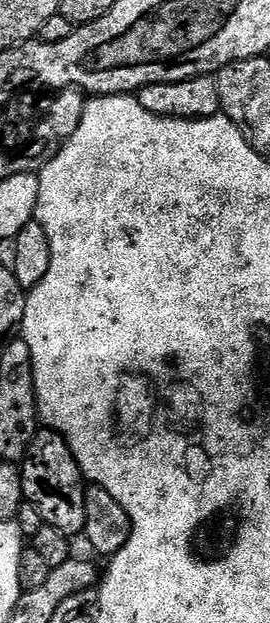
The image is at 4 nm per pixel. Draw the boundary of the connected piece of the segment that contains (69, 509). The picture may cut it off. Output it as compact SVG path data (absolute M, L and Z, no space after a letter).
M53 429L39 430L30 442L26 460L21 464L22 494L35 512L44 517L47 527L55 527L71 537L81 536L86 529L87 484L74 460L74 454L66 439Z

